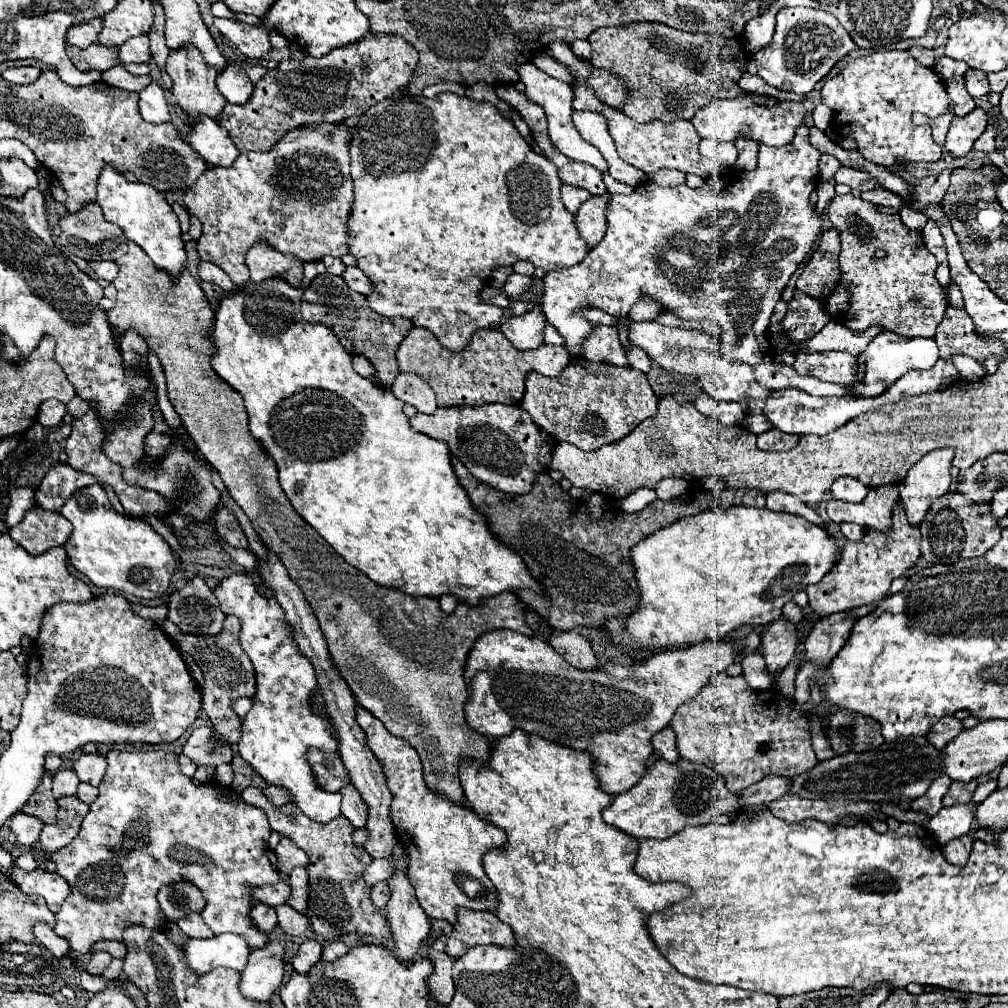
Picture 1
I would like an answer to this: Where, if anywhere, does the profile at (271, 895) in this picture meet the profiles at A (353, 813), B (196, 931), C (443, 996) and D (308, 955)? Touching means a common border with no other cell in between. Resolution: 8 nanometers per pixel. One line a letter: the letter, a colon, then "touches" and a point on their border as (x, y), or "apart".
A: apart
B: apart
C: apart
D: apart

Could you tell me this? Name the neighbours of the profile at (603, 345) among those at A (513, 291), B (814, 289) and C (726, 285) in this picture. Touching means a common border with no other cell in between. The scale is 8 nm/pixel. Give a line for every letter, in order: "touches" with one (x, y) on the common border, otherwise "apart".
A: apart
B: apart
C: touches (583, 340)

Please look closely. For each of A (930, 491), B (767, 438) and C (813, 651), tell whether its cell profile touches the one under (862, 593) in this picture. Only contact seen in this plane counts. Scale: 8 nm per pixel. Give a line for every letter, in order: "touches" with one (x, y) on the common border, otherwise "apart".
A: touches (906, 513)
B: apart
C: touches (833, 612)

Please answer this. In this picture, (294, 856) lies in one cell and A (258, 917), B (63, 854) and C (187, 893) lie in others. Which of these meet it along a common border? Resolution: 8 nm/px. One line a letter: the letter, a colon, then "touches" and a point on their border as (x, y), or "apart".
A: apart
B: touches (278, 872)
C: apart

